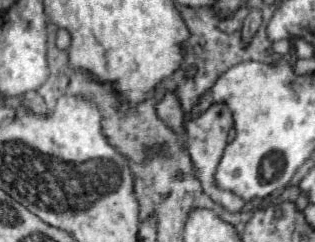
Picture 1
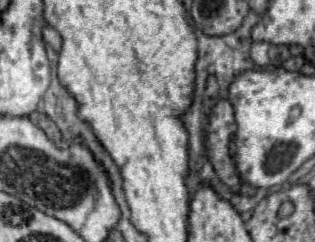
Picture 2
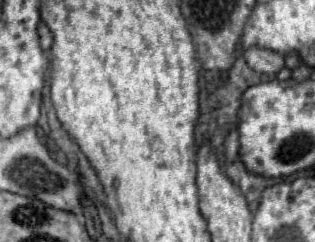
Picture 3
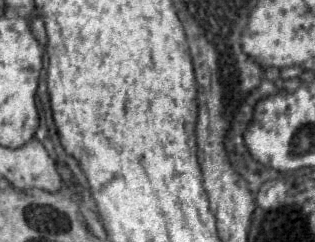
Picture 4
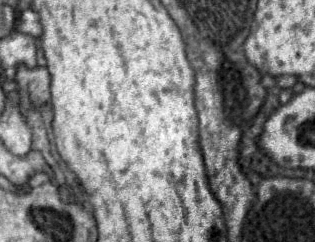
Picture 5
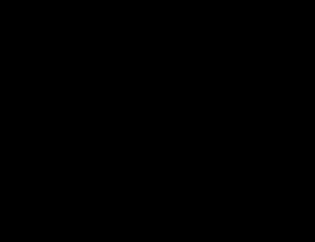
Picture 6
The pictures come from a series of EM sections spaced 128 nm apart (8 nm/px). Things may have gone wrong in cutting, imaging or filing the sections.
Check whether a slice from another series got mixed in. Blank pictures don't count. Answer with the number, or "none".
none

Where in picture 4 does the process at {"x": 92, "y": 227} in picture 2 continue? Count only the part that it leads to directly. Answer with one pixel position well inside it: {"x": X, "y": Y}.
{"x": 27, "y": 168}

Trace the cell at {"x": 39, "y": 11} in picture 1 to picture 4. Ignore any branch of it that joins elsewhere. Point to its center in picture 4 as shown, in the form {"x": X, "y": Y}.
{"x": 2, "y": 78}

